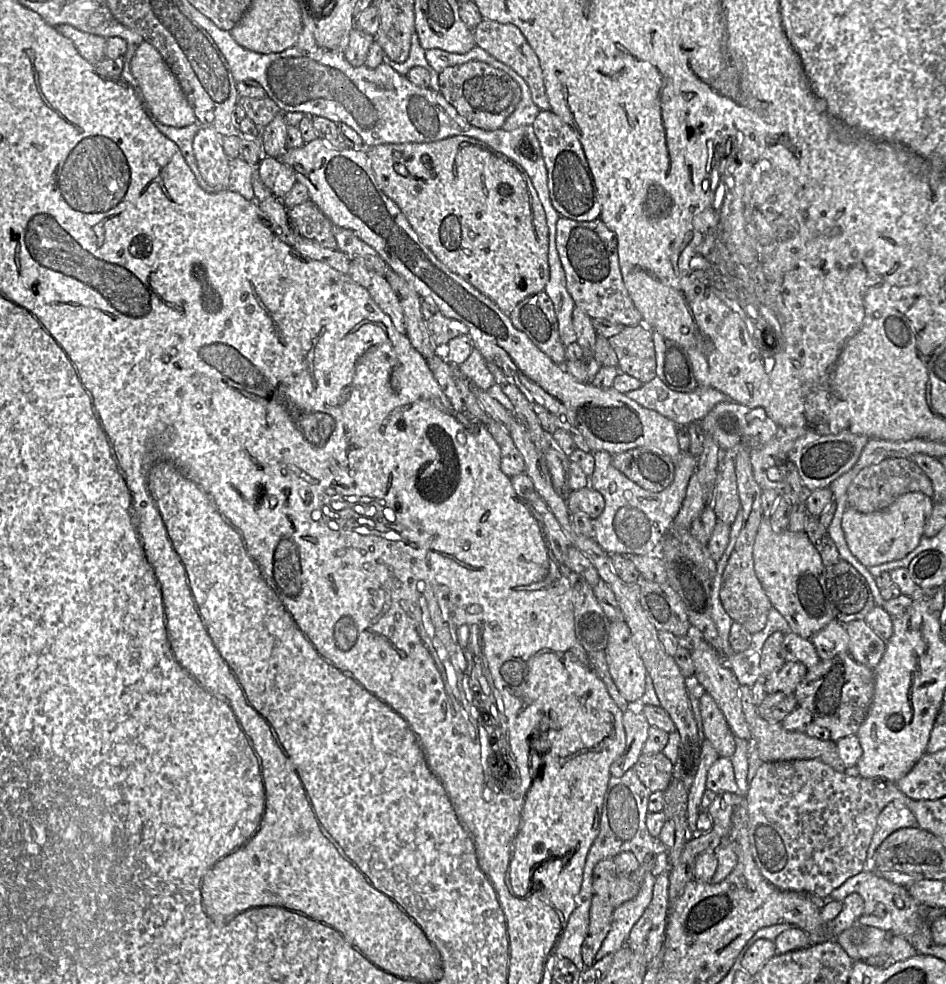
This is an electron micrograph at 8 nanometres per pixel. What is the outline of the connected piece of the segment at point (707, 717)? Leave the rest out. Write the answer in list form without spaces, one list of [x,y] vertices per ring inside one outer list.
[[[703,693],[699,698],[699,709],[705,739],[710,741],[720,757],[731,758],[736,750],[736,737],[715,700]]]

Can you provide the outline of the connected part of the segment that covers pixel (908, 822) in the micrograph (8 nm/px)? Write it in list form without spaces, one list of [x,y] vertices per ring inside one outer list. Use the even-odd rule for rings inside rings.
[[[900,801],[890,802],[879,814],[877,825],[867,851],[867,867],[882,842],[893,832],[901,828],[915,827],[917,820],[912,811]]]

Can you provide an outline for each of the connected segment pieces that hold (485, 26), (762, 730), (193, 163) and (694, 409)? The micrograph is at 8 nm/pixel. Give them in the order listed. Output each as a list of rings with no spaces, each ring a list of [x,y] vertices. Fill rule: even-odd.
[[[483,19],[473,30],[473,34],[476,45],[483,48],[497,60],[510,66],[527,82],[533,102],[540,110],[551,110],[539,58],[517,26],[511,23],[499,23]]]
[[[741,685],[739,693],[743,712],[752,734],[752,741],[763,762],[817,759],[840,773],[845,772],[847,767],[839,756],[835,741],[820,740],[808,736],[805,732],[788,731],[782,727],[781,723],[766,721],[760,716],[758,706],[753,703],[751,688],[749,685]]]
[[[147,114],[147,116],[163,135],[177,144],[186,163],[188,164],[198,184],[203,190],[209,193],[222,190],[221,187],[215,187],[215,185],[204,182],[203,177],[198,169],[197,161],[193,152],[193,139],[197,131],[201,127],[199,123],[194,123],[189,126],[177,128],[164,125],[163,123],[159,122],[153,114]]]
[[[658,377],[626,393],[642,407],[654,410],[672,420],[679,428],[699,422],[720,402],[729,400],[721,391],[698,386],[689,393],[668,388]]]

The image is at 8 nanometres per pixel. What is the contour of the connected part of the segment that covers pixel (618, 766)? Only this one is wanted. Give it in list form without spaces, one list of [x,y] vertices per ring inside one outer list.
[[[628,709],[624,711],[622,721],[626,734],[626,746],[623,753],[610,766],[613,777],[623,776],[636,764],[643,752],[650,728],[642,712],[634,713]]]

